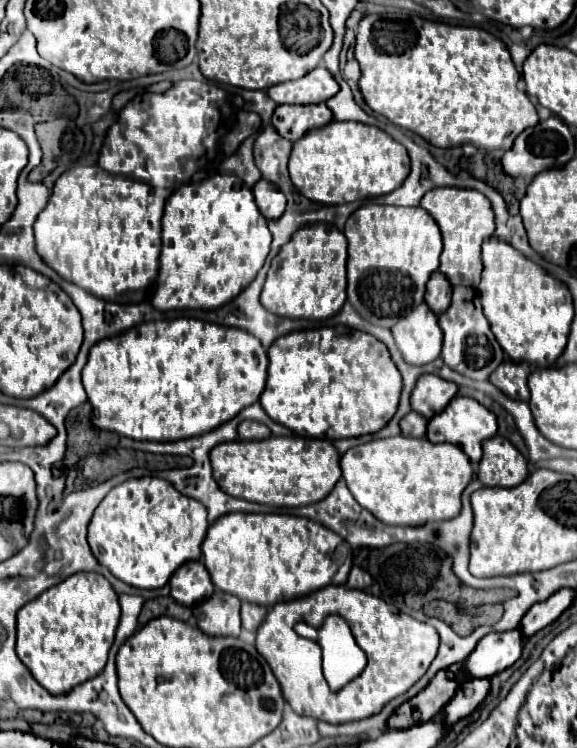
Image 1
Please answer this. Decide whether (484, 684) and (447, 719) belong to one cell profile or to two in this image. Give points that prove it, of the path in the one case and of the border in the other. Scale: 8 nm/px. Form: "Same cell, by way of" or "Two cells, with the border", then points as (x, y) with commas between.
Same cell, by way of (472, 701)

